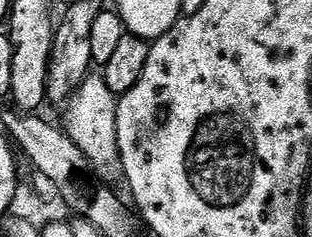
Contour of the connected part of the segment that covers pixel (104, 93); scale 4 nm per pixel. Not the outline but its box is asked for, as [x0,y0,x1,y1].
[62,76,124,184]

